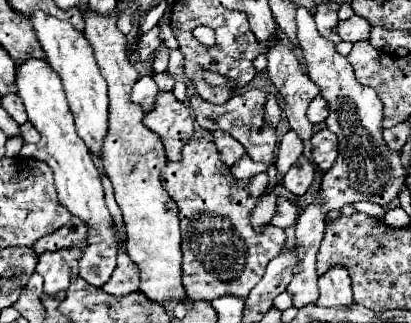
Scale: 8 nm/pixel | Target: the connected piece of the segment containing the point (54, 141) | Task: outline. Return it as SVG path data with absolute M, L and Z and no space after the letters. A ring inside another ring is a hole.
M28 58L16 66L16 88L18 96L26 106L28 122L32 122L32 126L42 136L38 144L24 144L20 156L46 162L54 172L54 186L60 196L60 202L74 216L86 220L90 234L88 234L88 248L84 250L80 260L80 276L92 286L104 286L116 268L116 240L112 230L112 216L104 204L104 192L98 178L98 168L94 166L90 150L86 148L84 140L78 136L74 128L74 118L66 104L62 80L46 60Z

